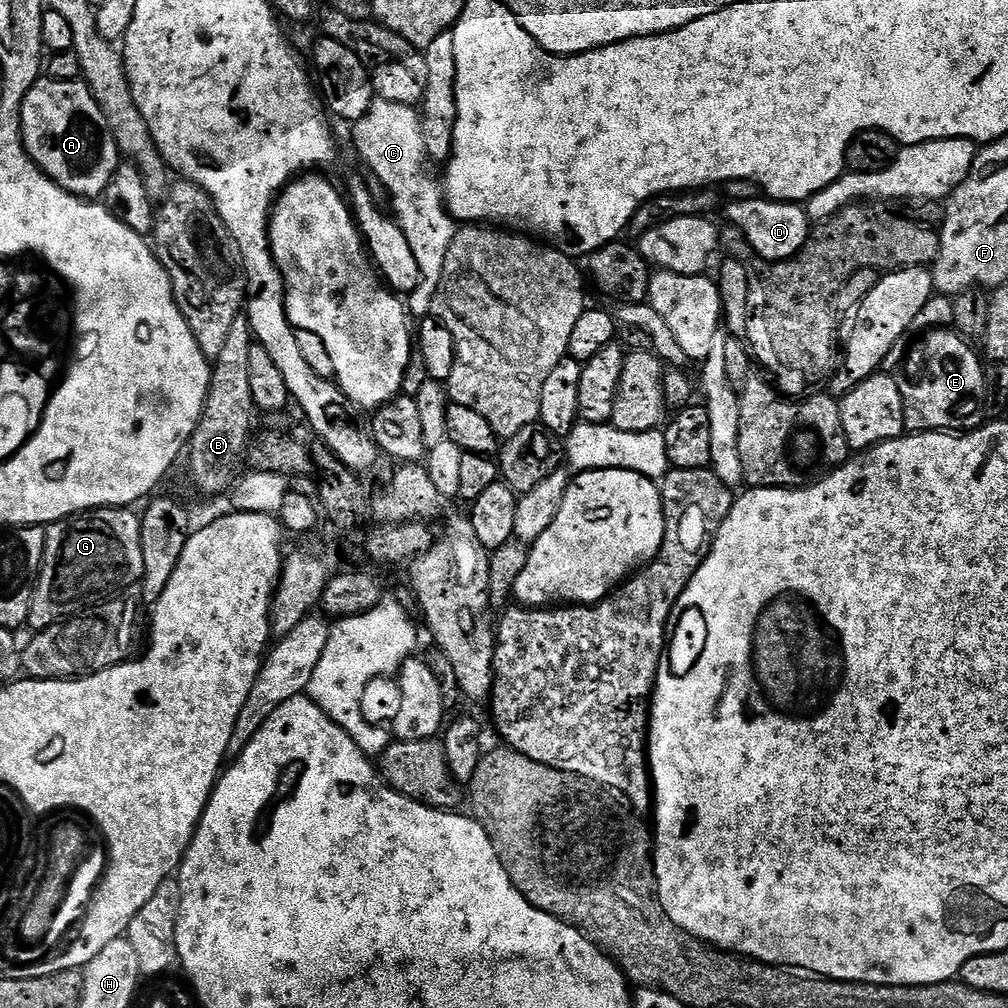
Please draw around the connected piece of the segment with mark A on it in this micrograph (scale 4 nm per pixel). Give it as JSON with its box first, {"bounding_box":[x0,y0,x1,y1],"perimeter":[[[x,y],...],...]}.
{"bounding_box":[22,78,122,201],"perimeter":[[[42,78],[26,94],[22,102],[22,135],[24,149],[39,168],[62,190],[82,200],[95,201],[103,197],[117,168],[122,163],[122,153],[114,134],[106,122],[106,114],[98,106],[88,85],[80,80],[49,80]]]}

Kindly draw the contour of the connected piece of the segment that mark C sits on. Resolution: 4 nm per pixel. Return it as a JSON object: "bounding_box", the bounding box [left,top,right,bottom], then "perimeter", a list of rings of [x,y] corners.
{"bounding_box":[351,98,458,318],"perimeter":[[[377,98],[372,101],[368,113],[355,121],[351,128],[357,154],[388,191],[392,199],[391,213],[406,234],[406,242],[410,242],[410,250],[414,250],[414,258],[418,258],[420,281],[413,292],[407,293],[407,311],[416,318],[427,317],[432,312],[432,299],[440,279],[444,277],[446,258],[458,224],[448,212],[445,185],[436,181],[435,174],[431,172],[433,169],[429,167],[430,157],[421,113],[413,105]]]}

